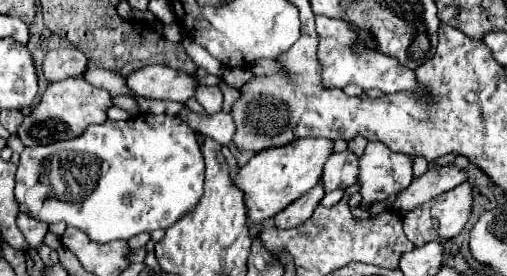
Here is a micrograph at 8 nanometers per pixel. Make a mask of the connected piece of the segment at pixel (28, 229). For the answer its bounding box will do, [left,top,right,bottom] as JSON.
[18,213,48,249]

